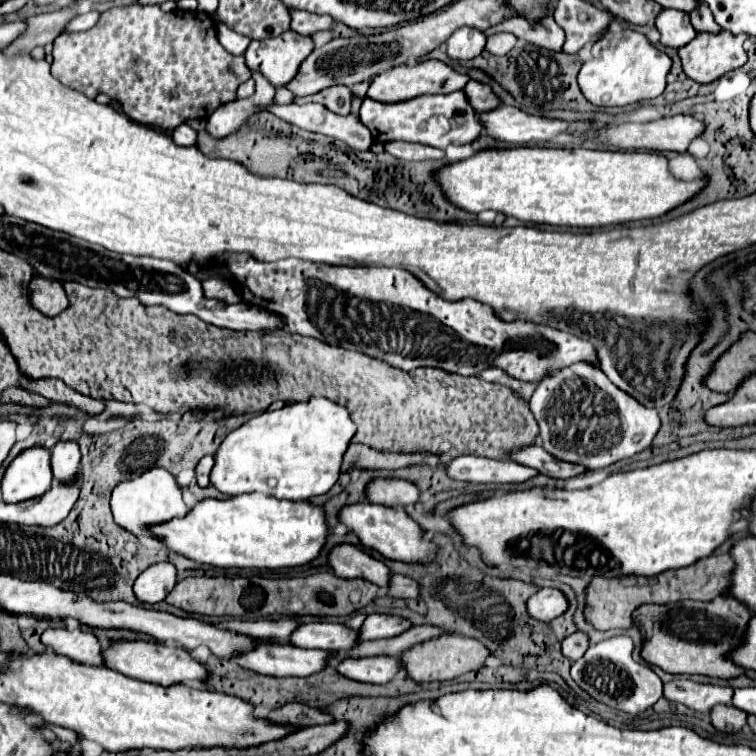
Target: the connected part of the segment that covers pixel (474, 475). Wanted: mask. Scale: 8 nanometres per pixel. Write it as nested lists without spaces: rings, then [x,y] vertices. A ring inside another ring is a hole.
[[[458,456],[440,466],[448,474],[448,478],[460,482],[476,482],[476,484],[524,482],[538,474],[534,468],[516,464],[512,460],[492,460],[492,458],[478,458],[478,456]]]

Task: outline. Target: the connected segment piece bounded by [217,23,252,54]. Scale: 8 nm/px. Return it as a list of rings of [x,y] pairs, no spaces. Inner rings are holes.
[[[222,23],[217,26],[217,37],[220,44],[230,54],[244,54],[248,50],[248,44],[252,42],[248,36],[240,36],[238,32],[232,32],[227,25]]]

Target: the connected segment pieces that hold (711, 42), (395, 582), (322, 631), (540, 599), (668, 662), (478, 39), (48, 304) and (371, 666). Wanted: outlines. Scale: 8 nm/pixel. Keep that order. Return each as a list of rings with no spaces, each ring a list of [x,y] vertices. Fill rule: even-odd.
[[[722,30],[718,34],[712,34],[712,32],[696,32],[694,40],[690,40],[686,46],[678,48],[678,56],[682,60],[682,68],[684,68],[686,76],[704,84],[704,82],[712,82],[712,80],[720,78],[722,74],[726,74],[730,70],[736,70],[736,68],[744,66],[746,60],[748,60],[746,58],[746,52],[742,48],[742,44],[744,44],[746,38],[748,36],[744,36],[744,34],[734,36],[728,30]]]
[[[390,574],[388,596],[396,598],[418,598],[418,584],[402,574]]]
[[[310,622],[300,626],[290,644],[298,648],[322,648],[322,650],[338,650],[348,652],[360,642],[360,630],[352,630],[346,624],[334,622]]]
[[[542,588],[528,598],[528,614],[540,622],[550,622],[568,608],[568,602],[560,590]]]
[[[718,596],[710,602],[680,600],[672,604],[642,604],[634,610],[632,620],[642,634],[640,656],[668,674],[702,674],[716,678],[734,678],[742,668],[732,664],[726,654],[736,648],[744,634],[746,622],[752,614],[732,600],[732,596]]]
[[[458,28],[450,38],[448,38],[448,56],[450,58],[460,58],[460,60],[470,60],[478,56],[484,50],[486,36],[478,28]]]
[[[32,280],[32,302],[34,306],[46,314],[56,316],[60,310],[68,308],[68,298],[60,282],[56,280]]]
[[[366,656],[366,658],[344,658],[336,670],[352,680],[358,682],[372,682],[372,684],[384,684],[390,682],[400,670],[402,660],[392,656]]]

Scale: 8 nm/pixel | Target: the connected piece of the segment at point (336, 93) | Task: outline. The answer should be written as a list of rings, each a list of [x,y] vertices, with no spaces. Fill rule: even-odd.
[[[330,86],[318,94],[312,94],[312,96],[304,96],[304,98],[294,96],[294,104],[306,104],[306,102],[320,102],[336,114],[350,114],[352,90],[348,86]]]

